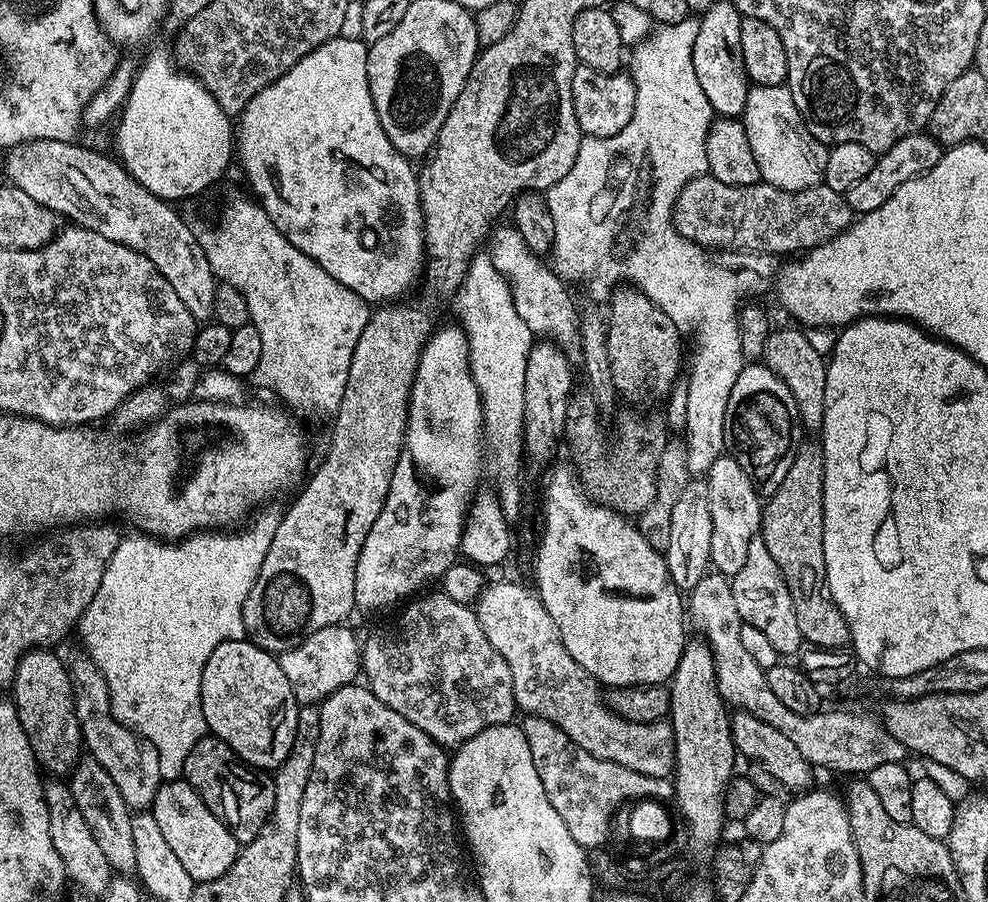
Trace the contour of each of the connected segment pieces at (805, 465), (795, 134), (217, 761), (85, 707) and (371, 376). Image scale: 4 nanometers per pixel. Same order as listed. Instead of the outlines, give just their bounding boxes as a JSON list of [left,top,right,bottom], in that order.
[[759,443,850,648],[743,84,828,192],[183,734,274,845],[66,654,162,810],[242,302,434,652]]

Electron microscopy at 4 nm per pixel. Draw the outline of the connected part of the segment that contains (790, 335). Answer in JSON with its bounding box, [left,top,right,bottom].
[763,327,826,433]

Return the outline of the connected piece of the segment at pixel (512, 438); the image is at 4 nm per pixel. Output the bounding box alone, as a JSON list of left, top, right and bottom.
[455,254,534,522]

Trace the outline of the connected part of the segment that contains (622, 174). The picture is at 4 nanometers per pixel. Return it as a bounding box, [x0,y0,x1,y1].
[546,42,782,476]

